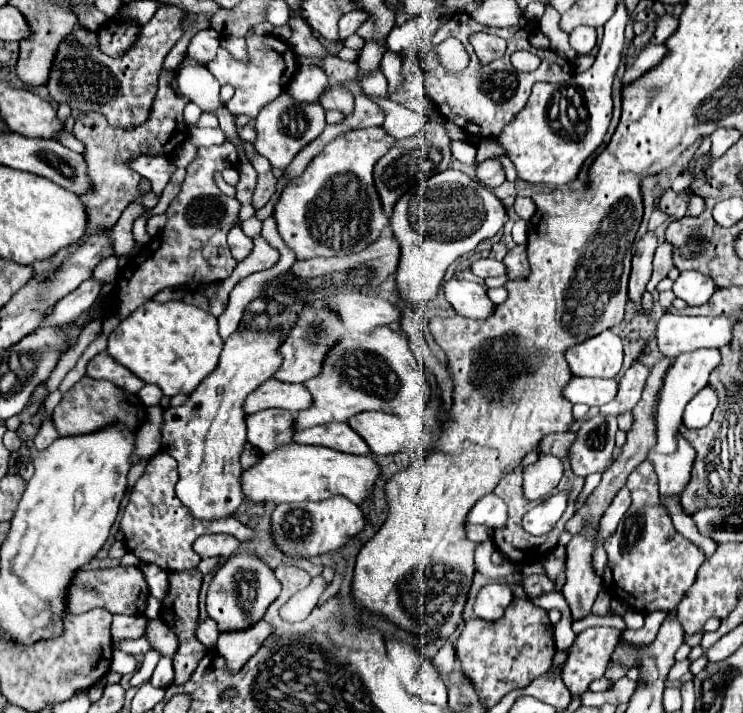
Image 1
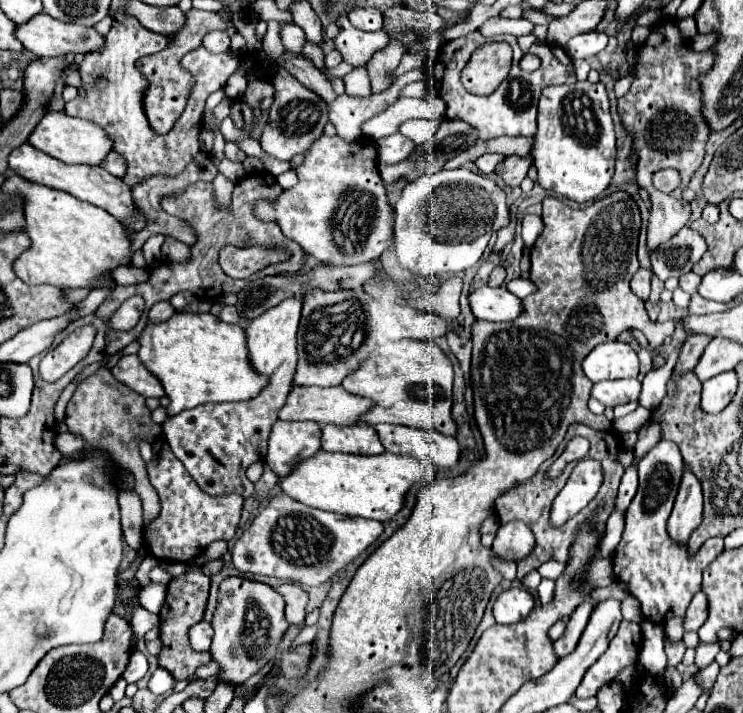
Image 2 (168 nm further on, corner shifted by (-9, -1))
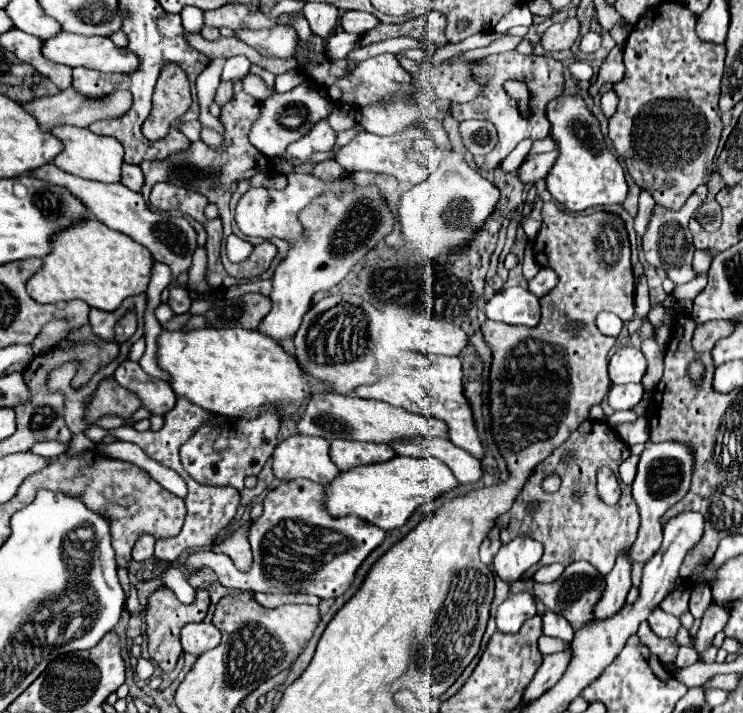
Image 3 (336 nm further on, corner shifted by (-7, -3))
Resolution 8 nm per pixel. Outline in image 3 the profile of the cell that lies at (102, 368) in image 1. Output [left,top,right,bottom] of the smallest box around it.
[113,361,177,415]

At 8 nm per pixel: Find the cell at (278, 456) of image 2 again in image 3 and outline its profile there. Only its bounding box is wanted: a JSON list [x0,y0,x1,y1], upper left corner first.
[273,435,339,485]

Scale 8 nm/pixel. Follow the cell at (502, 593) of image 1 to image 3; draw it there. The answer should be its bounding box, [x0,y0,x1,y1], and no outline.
[497,593,535,633]

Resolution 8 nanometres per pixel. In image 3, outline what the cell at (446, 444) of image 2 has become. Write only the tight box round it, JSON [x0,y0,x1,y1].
[391,437,481,483]

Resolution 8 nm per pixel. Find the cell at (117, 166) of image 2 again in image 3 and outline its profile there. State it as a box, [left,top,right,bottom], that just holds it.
[121,163,143,191]

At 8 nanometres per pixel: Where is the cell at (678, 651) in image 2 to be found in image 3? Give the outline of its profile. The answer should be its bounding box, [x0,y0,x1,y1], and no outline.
[647,609,681,641]

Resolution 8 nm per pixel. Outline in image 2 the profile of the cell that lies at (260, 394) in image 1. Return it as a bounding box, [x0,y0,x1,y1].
[279,387,373,427]

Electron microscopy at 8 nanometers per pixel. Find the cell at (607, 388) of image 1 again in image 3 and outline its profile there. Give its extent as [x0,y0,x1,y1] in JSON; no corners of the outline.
[609,383,643,409]

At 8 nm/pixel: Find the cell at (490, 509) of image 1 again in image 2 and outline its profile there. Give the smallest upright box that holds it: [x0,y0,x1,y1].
[491,521,535,563]

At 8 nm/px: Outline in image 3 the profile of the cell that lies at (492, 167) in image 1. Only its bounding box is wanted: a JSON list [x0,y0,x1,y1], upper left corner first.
[517,151,557,185]

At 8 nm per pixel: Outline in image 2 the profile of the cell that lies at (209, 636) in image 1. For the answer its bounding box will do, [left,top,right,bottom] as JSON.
[189,621,213,651]

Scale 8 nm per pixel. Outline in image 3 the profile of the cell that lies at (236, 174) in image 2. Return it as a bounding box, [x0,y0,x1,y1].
[201,127,223,149]

